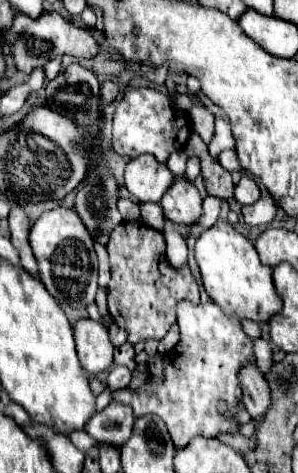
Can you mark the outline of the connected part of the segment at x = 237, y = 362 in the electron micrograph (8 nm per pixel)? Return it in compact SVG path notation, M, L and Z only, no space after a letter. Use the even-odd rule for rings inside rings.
M181 301L177 305L177 325L179 325L181 337L179 337L179 343L173 347L173 351L163 355L163 381L147 379L147 383L135 391L129 387L113 391L113 401L129 405L133 409L135 417L141 417L147 413L159 415L163 419L163 423L167 425L167 431L169 431L175 447L185 447L197 435L219 437L221 433L229 433L229 435L239 433L241 423L237 419L237 409L239 409L239 405L243 405L243 399L241 399L241 385L239 385L237 375L243 365L249 365L251 361L255 361L253 341L243 333L241 321L235 317L225 317L223 311L213 301L199 303L199 305ZM221 401L225 401L229 415L219 411Z

